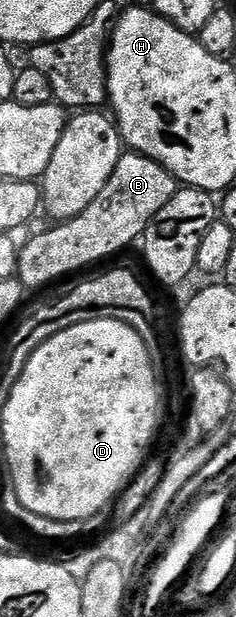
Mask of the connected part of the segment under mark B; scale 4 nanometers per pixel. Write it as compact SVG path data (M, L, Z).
M125 152L118 167L114 167L114 175L110 175L106 187L98 191L98 199L94 199L86 211L69 221L53 224L53 229L42 230L19 246L16 277L20 284L28 291L44 289L59 277L68 277L87 265L96 265L135 241L137 244L154 215L174 199L177 188L176 176L166 171L166 167L141 153Z

